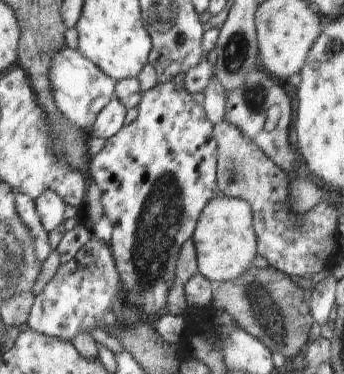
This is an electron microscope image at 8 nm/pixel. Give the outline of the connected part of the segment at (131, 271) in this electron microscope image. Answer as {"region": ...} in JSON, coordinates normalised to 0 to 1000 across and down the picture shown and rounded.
{"region":[[[503,217],[456,225],[416,246],[392,321],[314,369],[291,406],[256,428],[259,465],[297,508],[299,572],[331,604],[314,647],[360,775],[360,807],[392,816],[442,861],[459,848],[456,829],[485,813],[485,775],[512,735],[526,655],[558,636],[590,556],[640,521],[622,332],[599,316],[587,281],[567,278],[555,254],[535,235],[509,235]]]}

